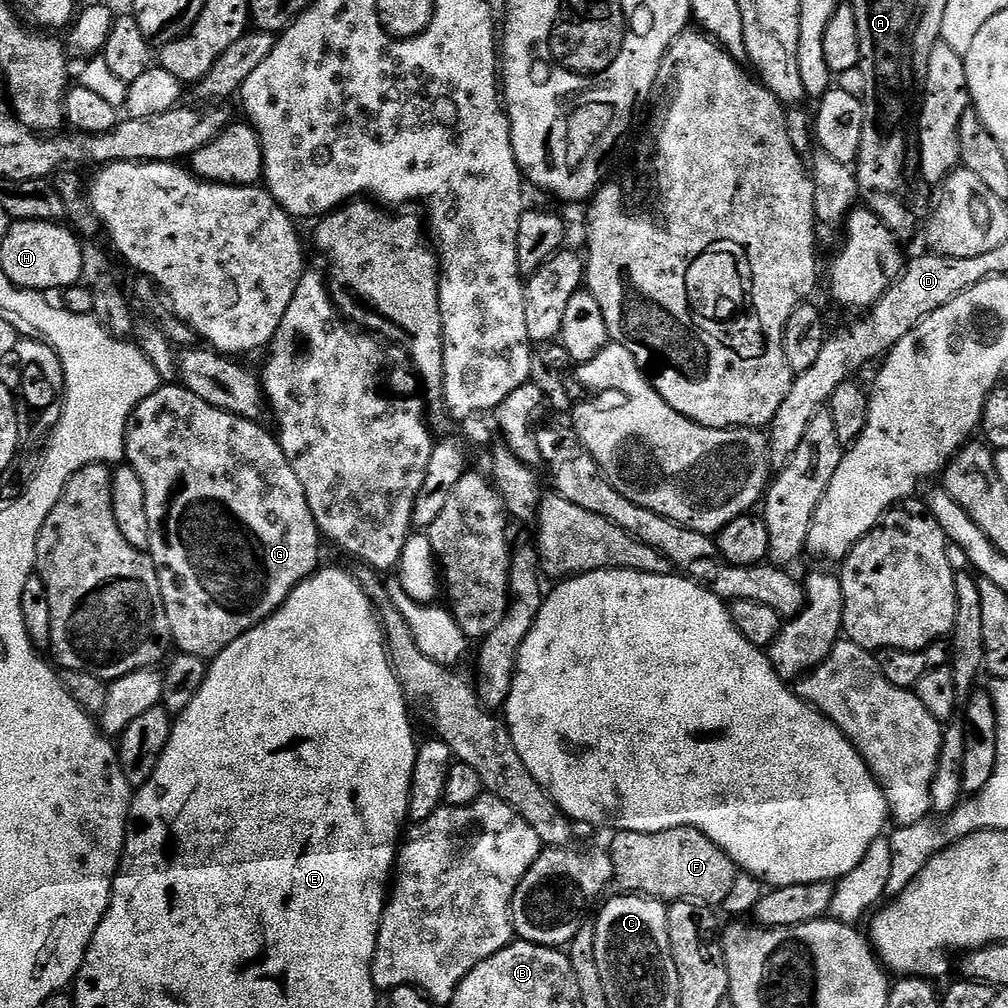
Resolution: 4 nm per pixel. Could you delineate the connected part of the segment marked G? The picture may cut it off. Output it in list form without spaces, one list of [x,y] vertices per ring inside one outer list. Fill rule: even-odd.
[[[168,382],[161,386],[157,392],[150,394],[150,398],[143,400],[143,402],[132,411],[132,416],[128,420],[128,429],[124,435],[124,455],[126,457],[127,467],[136,471],[138,478],[142,478],[142,486],[146,489],[146,518],[150,518],[150,538],[148,539],[147,551],[152,557],[152,561],[156,567],[156,573],[158,574],[158,582],[160,583],[162,598],[166,606],[166,618],[170,622],[170,634],[172,635],[173,645],[175,645],[180,652],[197,656],[205,662],[211,661],[222,650],[226,650],[226,646],[230,646],[230,642],[242,638],[242,634],[246,634],[254,626],[258,626],[263,620],[274,615],[286,602],[289,594],[293,592],[304,579],[317,571],[322,564],[322,561],[320,561],[320,544],[322,545],[320,528],[314,522],[314,514],[310,514],[310,506],[306,502],[306,494],[302,490],[302,482],[298,482],[298,474],[294,474],[294,470],[290,470],[290,462],[286,462],[286,454],[282,454],[280,441],[276,439],[275,435],[273,435],[269,429],[267,432],[266,429],[259,428],[260,426],[257,421],[243,420],[241,416],[235,416],[226,410],[218,410],[214,406],[202,402],[202,398],[198,398],[198,394],[194,394],[190,389],[181,386],[179,383]]]

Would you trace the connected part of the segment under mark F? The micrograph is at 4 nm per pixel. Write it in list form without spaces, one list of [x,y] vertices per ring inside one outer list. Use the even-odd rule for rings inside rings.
[[[693,828],[661,832],[616,832],[613,835],[612,875],[624,894],[651,896],[654,900],[690,900],[705,906],[720,906],[730,894],[738,875],[734,861],[706,834]]]

